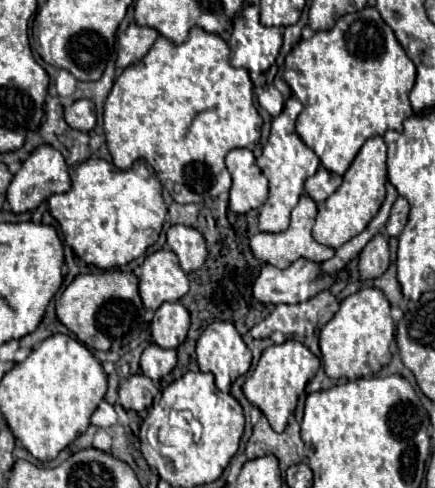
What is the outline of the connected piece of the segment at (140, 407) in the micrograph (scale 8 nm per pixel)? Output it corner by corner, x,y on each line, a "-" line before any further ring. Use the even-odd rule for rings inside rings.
144,374
130,376
118,390
118,402
124,410
144,412
152,406
154,396
158,394
158,386

